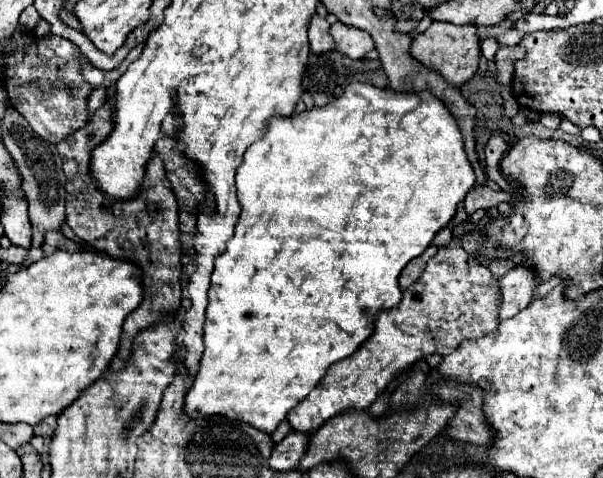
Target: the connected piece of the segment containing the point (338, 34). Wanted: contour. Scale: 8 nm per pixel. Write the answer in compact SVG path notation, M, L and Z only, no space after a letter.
M339 21L331 25L331 35L337 43L337 51L341 51L343 55L347 55L351 59L361 59L371 49L375 49L375 43L373 43L371 35L367 35L361 29L347 27L345 23L339 23Z

